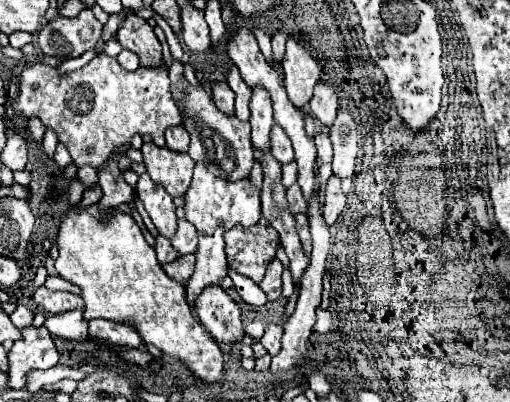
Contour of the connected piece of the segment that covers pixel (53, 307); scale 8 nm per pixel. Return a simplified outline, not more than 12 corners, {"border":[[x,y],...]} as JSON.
{"border":[[34,292],[34,302],[50,314],[84,308],[78,294]]}

